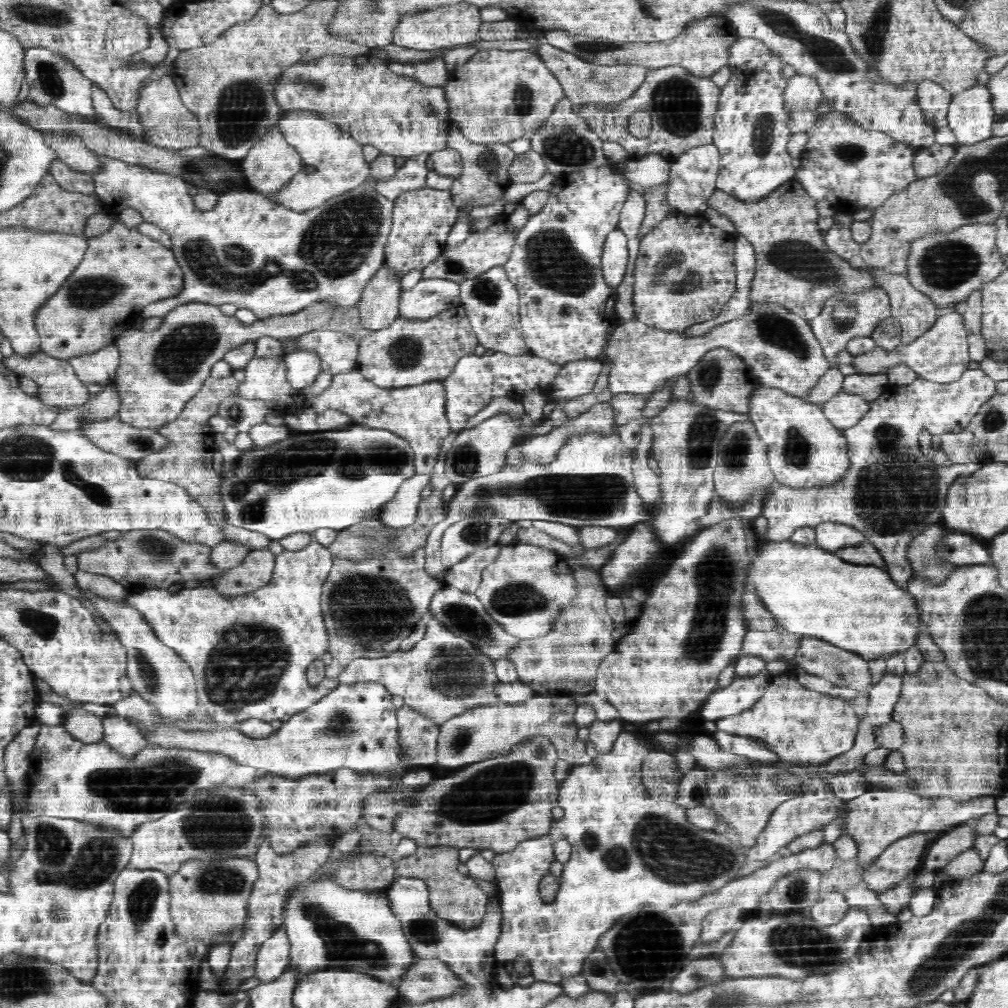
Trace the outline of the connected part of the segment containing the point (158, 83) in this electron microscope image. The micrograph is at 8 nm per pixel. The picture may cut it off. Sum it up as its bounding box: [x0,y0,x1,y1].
[136,74,204,153]

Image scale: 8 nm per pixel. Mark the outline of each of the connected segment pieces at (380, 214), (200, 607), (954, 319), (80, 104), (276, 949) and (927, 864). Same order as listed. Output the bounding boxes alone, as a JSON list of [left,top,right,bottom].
[[89,149,394,319],[116,537,341,728],[850,314,972,384],[23,47,102,124],[254,927,291,986],[922,824,976,872]]

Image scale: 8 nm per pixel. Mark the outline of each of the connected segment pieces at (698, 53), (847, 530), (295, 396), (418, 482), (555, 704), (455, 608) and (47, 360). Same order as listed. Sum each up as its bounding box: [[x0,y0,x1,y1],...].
[[541,12,740,78],[815,521,867,553],[240,355,306,415],[381,473,431,528],[437,694,592,768],[428,584,517,660],[3,350,93,408]]

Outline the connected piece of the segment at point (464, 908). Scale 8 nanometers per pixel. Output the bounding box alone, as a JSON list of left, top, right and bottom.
[395,847,488,929]

